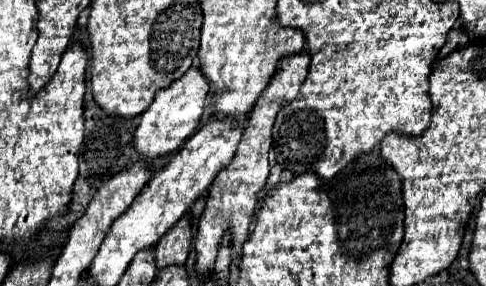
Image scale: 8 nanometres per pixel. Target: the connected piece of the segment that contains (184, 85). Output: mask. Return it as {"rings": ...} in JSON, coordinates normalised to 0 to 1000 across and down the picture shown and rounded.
{"rings":[[[389,234],[356,297],[323,318],[315,360],[298,395],[286,402],[286,444],[278,458],[278,521],[294,542],[294,556],[311,563],[331,542],[356,535],[385,479],[393,479],[414,423],[426,339],[434,325],[430,283],[409,234]]]}

